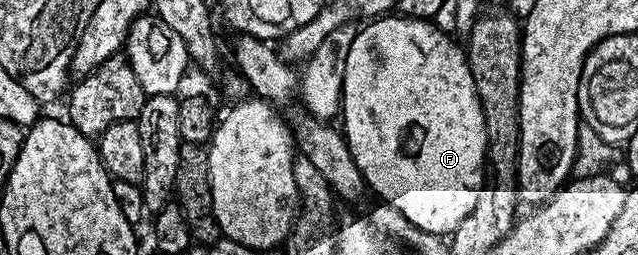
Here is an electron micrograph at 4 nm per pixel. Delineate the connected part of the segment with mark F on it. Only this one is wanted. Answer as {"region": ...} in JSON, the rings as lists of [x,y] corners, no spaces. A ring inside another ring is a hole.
{"region":[[[383,16],[370,21],[359,29],[356,40],[348,48],[348,60],[344,68],[342,81],[342,100],[340,103],[340,123],[344,137],[352,156],[356,160],[356,168],[360,168],[367,187],[379,194],[381,201],[387,206],[396,208],[413,226],[423,234],[435,236],[453,235],[454,229],[463,222],[476,208],[476,200],[484,185],[484,167],[486,165],[486,129],[484,128],[484,112],[480,108],[480,100],[476,96],[476,88],[472,80],[470,66],[461,45],[458,46],[446,34],[441,34],[429,21],[403,16]]]}

